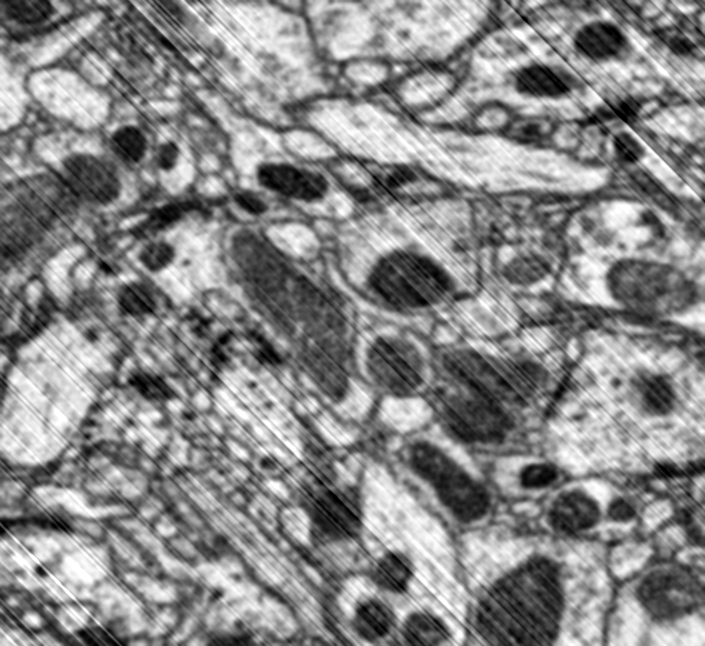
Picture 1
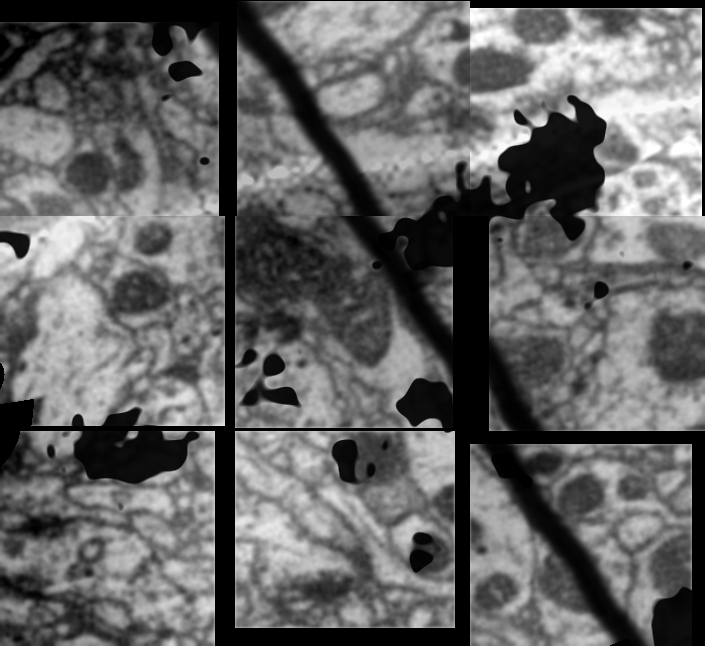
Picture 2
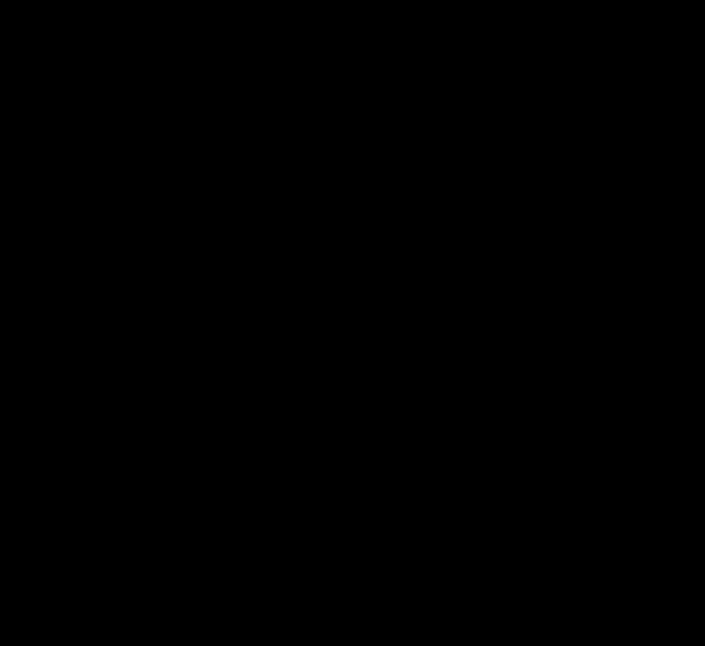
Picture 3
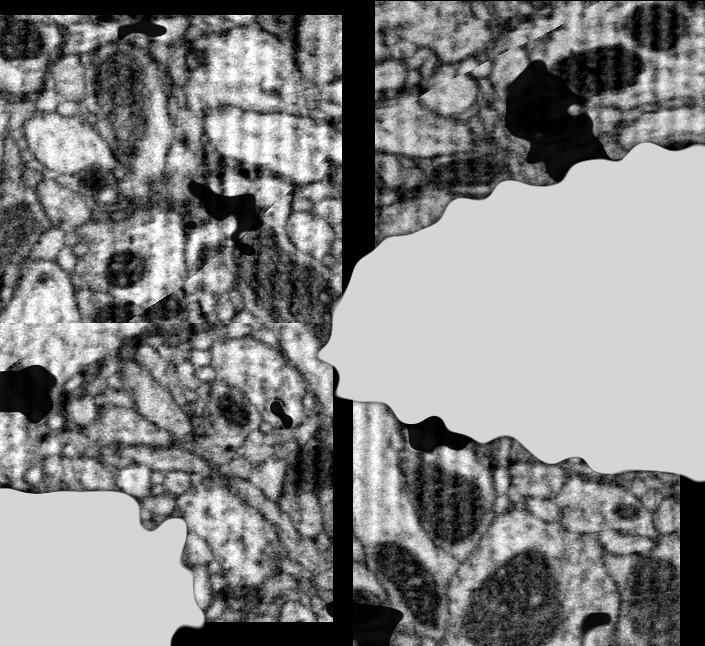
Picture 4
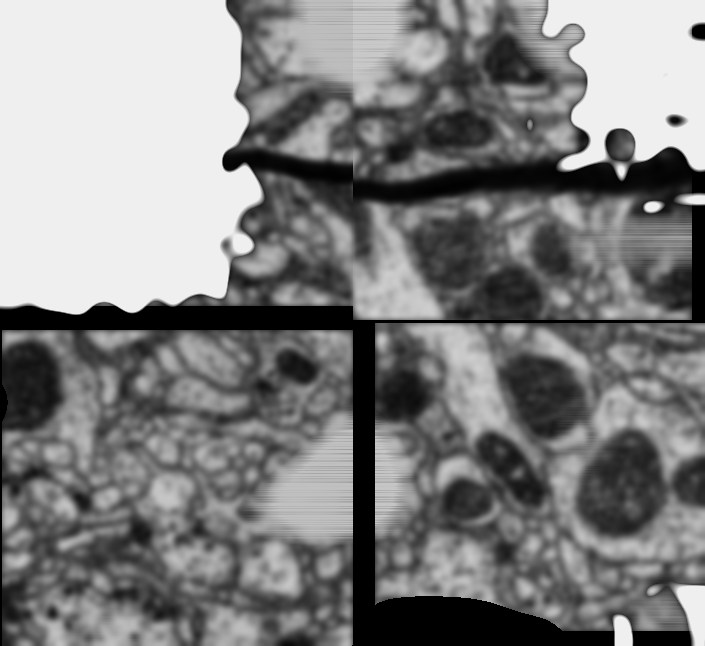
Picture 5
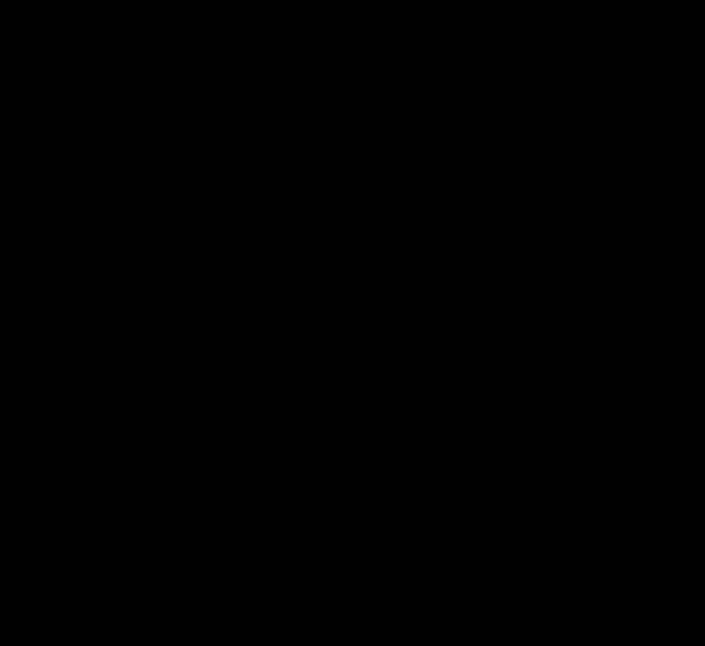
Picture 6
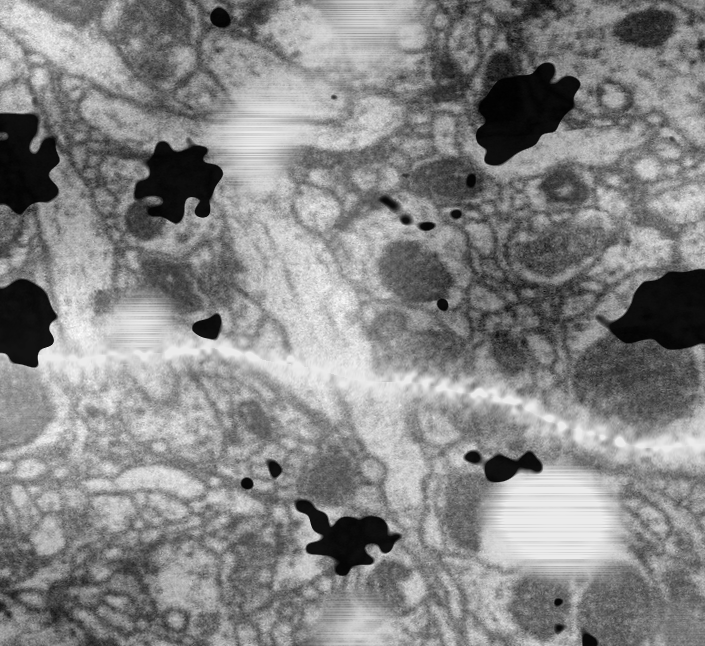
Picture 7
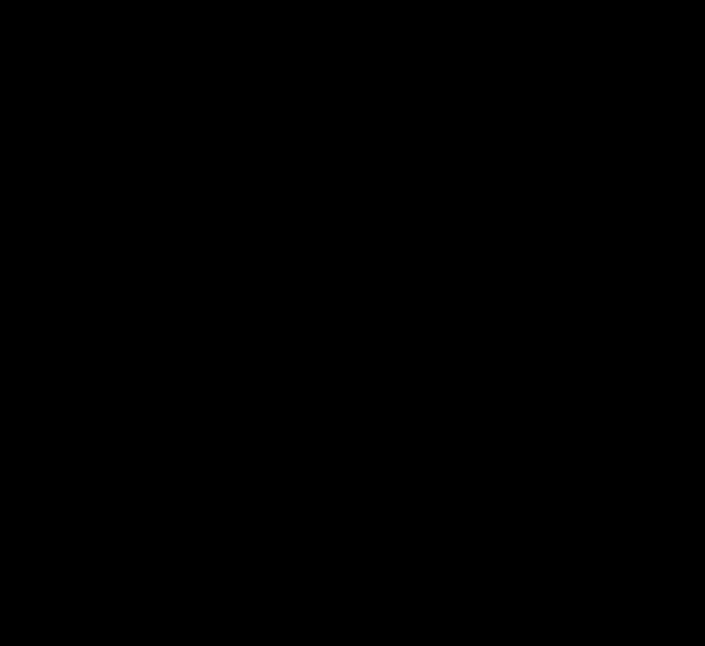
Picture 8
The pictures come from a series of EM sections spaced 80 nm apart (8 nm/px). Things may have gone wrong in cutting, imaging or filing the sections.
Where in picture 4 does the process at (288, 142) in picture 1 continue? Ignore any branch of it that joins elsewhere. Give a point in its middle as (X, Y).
(320, 324)

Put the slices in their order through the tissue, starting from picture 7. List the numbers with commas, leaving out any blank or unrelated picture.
7, 5, 4, 2, 1

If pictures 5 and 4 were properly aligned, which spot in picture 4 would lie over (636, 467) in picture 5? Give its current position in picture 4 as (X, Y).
(532, 590)

